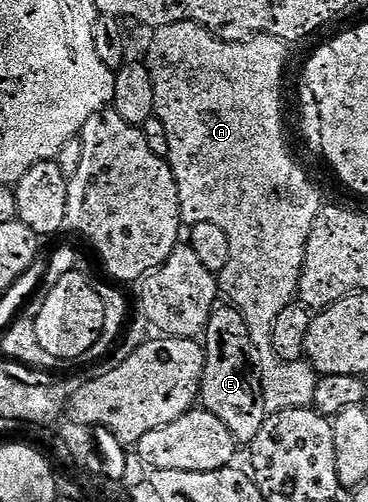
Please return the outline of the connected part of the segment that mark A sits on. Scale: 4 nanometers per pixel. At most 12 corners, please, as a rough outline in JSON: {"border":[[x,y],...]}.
{"border":[[154,32],[181,220],[229,241],[218,290],[268,413],[320,376],[273,351],[319,191],[283,140],[288,44]]}

